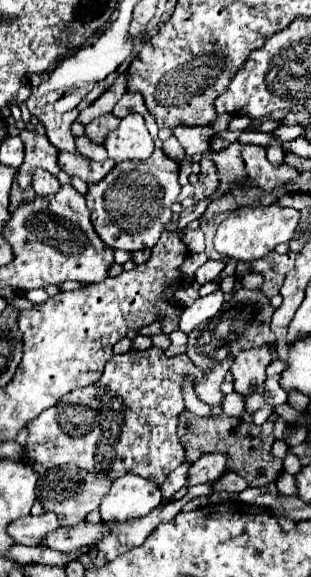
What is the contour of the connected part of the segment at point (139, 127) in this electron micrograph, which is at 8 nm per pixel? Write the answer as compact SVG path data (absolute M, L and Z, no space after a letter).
M129 113L121 119L119 127L107 135L105 149L115 163L121 163L125 159L149 159L155 145L147 131L145 119L139 113Z

